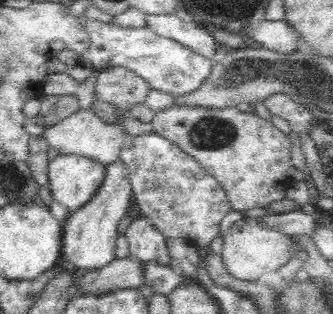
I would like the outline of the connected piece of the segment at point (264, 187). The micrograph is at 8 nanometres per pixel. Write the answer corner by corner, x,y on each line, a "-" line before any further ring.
173,104
166,110
156,113
150,123
153,132
162,135
185,153
193,156
199,162
199,166
221,184
233,211
245,214
249,209
265,208
270,203
284,199
285,191
293,183
292,177
288,174
289,167
292,166
290,140
270,120
257,116
252,109
240,112
236,107
211,109

